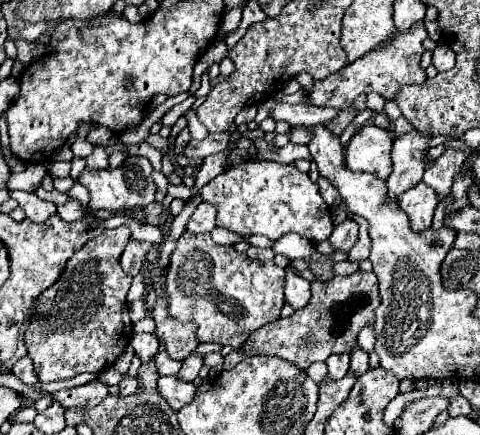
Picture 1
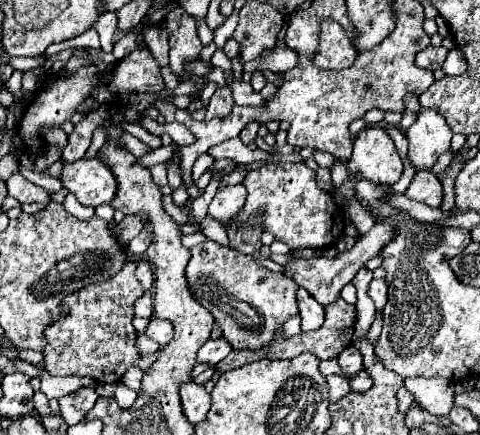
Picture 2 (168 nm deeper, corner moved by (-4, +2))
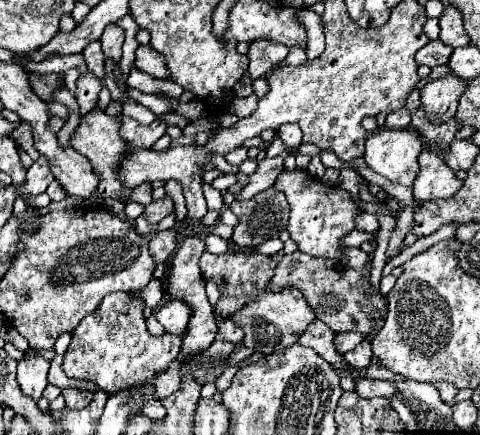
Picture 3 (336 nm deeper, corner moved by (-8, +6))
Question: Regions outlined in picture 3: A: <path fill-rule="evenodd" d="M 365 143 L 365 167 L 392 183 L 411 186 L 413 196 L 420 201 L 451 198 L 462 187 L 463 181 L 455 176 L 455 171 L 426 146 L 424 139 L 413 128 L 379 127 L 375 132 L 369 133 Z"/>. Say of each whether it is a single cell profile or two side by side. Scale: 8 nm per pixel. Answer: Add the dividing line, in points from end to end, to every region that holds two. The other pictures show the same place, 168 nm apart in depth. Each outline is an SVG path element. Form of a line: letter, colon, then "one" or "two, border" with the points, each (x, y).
A: two, border (426, 146), (417, 155), (418, 169), (411, 187)

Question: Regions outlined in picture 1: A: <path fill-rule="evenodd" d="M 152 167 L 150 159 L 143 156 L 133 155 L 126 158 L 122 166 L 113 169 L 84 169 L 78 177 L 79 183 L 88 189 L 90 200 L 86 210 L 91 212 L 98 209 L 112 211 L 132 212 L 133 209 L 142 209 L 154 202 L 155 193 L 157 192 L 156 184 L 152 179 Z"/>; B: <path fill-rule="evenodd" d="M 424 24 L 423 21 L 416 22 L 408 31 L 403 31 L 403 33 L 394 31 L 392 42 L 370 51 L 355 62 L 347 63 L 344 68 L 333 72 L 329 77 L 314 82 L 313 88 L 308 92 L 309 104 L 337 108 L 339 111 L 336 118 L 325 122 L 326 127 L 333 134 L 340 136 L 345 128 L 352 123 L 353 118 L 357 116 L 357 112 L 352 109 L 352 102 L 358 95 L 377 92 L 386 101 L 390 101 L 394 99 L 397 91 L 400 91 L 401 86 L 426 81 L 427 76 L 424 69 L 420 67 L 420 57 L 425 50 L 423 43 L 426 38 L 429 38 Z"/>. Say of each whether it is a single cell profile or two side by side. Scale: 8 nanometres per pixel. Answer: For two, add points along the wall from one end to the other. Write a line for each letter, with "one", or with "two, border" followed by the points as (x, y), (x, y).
A: one
B: one

